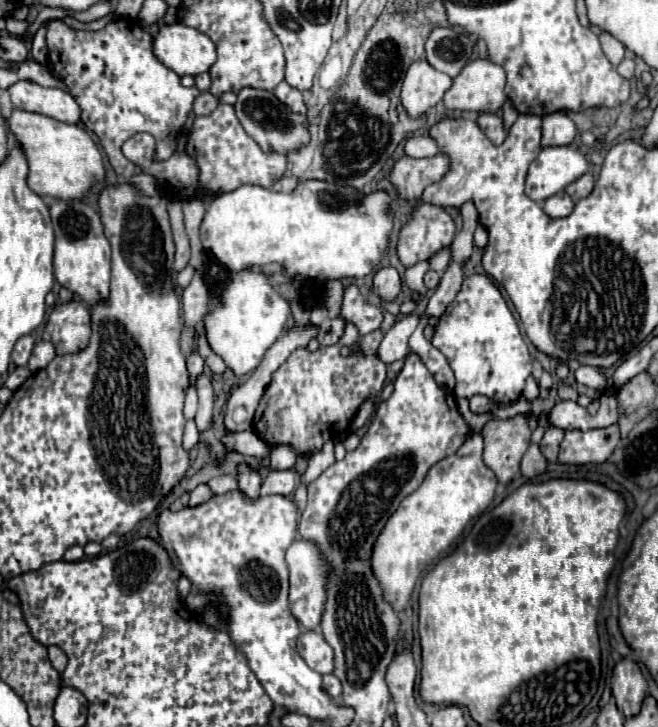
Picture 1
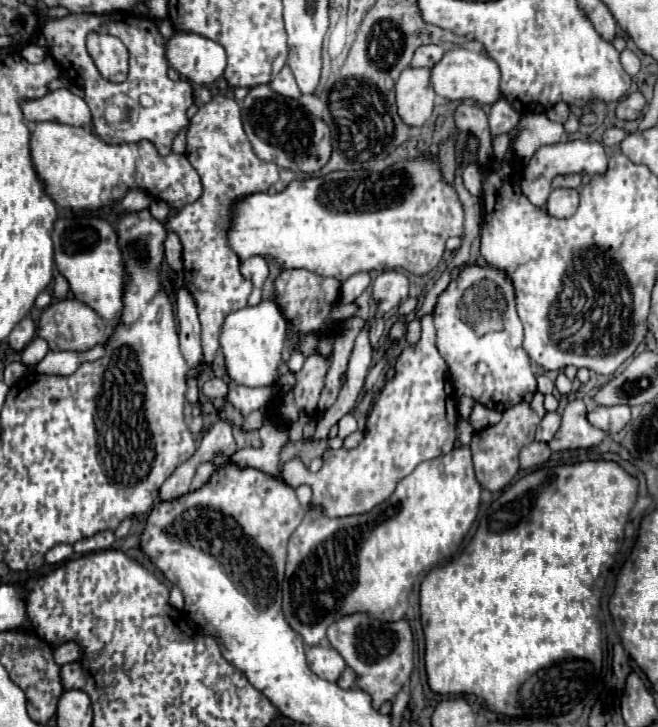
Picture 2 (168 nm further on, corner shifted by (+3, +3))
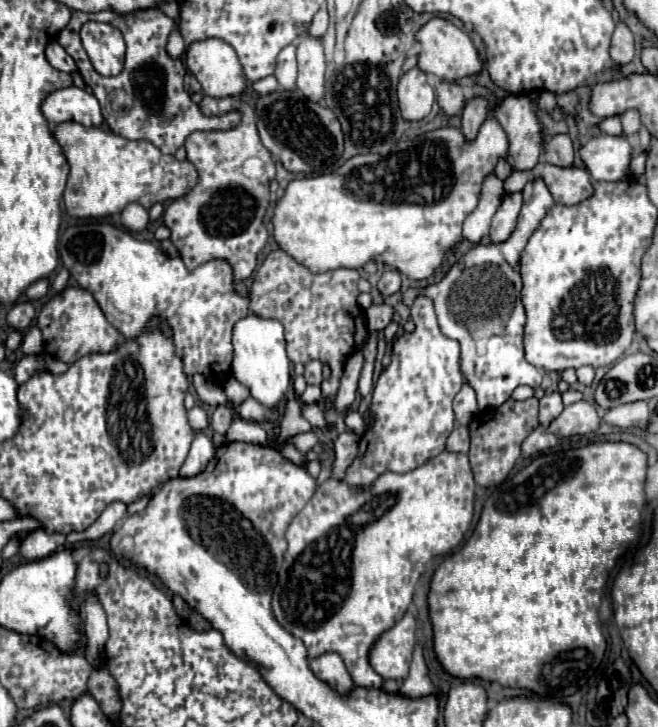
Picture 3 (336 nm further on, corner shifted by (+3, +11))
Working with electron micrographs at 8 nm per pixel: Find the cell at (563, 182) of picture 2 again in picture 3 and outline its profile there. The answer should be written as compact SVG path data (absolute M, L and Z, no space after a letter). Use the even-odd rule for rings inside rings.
M554 135L548 141L542 141L542 157L560 167L570 167L574 161L574 149L568 135Z

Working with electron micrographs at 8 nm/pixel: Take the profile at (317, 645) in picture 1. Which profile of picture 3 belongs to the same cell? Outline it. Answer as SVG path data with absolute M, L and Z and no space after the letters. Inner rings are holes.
M324 653L316 659L312 659L310 669L320 681L328 683L340 695L348 695L354 689L352 677L346 671L344 661L340 661L340 655L336 655L336 653Z

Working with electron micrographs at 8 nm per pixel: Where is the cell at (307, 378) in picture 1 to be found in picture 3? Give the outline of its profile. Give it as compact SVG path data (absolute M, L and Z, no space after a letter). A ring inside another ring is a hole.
M310 361L306 365L304 379L306 379L306 383L320 383L322 381L322 365L320 365L320 361Z

